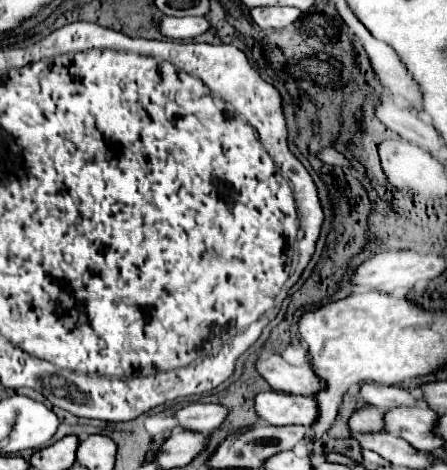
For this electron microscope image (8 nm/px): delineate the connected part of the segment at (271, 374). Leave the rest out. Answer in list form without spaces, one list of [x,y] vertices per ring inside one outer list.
[[[269,355],[265,359],[257,359],[255,371],[277,391],[295,393],[295,395],[315,395],[323,383],[311,371],[309,363],[301,367],[293,367],[283,361],[281,355]]]

